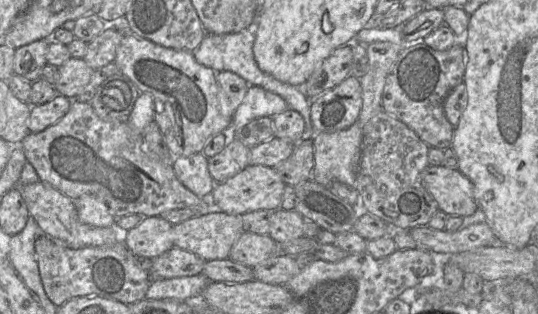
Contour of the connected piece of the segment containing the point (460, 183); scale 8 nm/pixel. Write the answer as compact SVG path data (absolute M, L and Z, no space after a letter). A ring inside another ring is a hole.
M442 165L428 166L422 174L422 181L436 200L439 210L450 216L471 216L479 209L474 199L472 182L457 168L446 168Z

